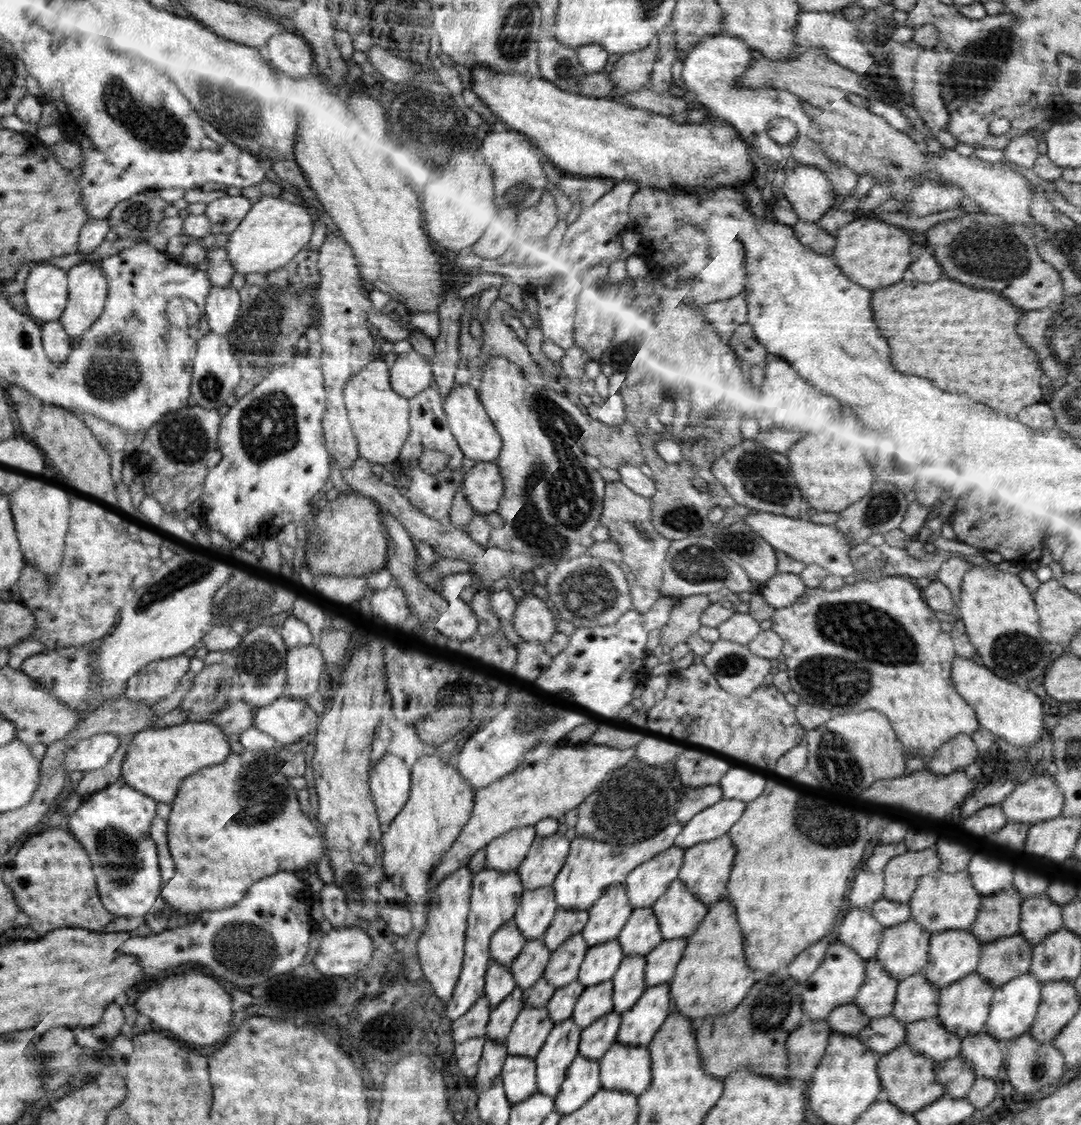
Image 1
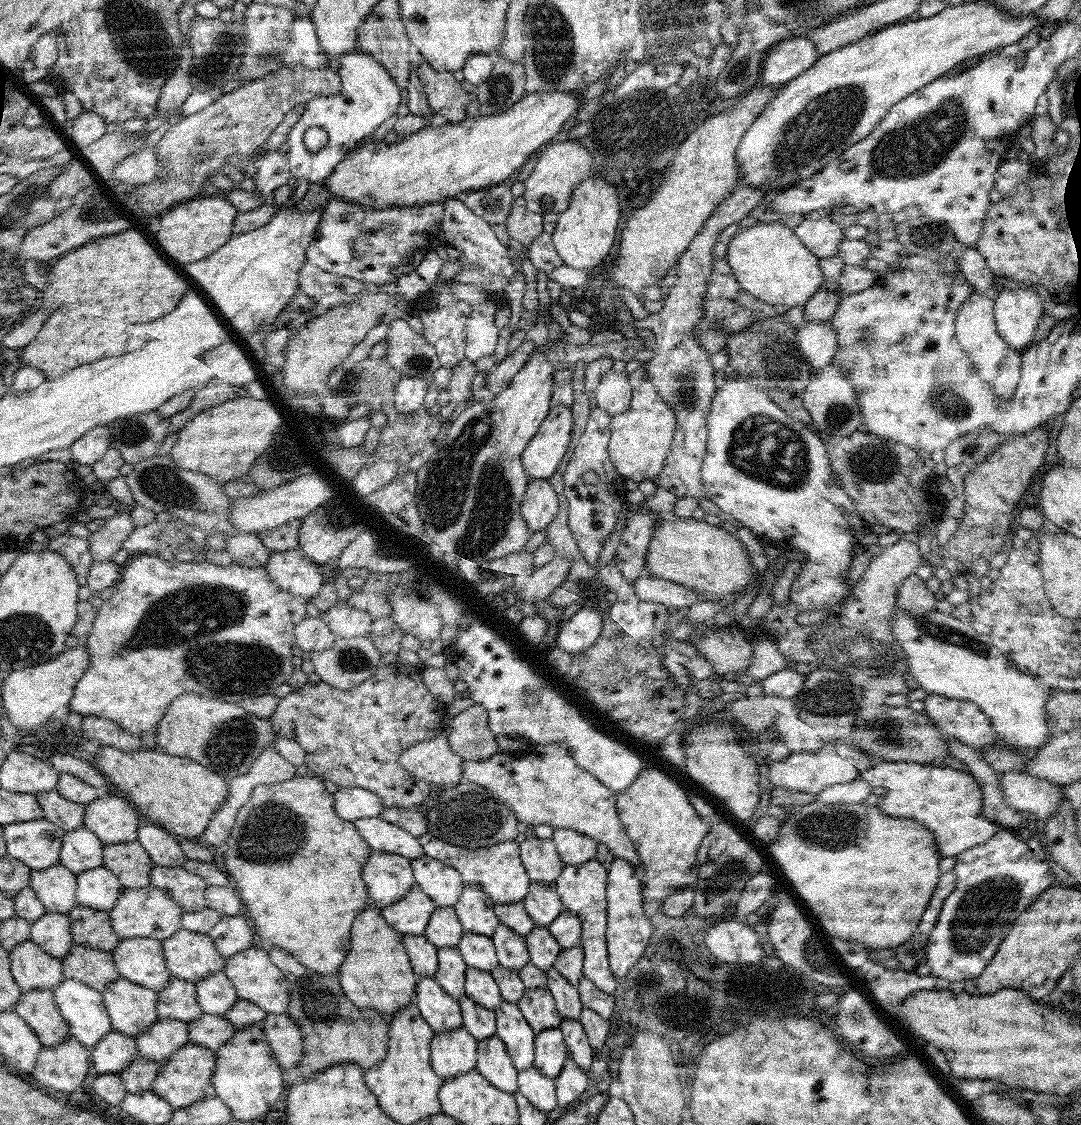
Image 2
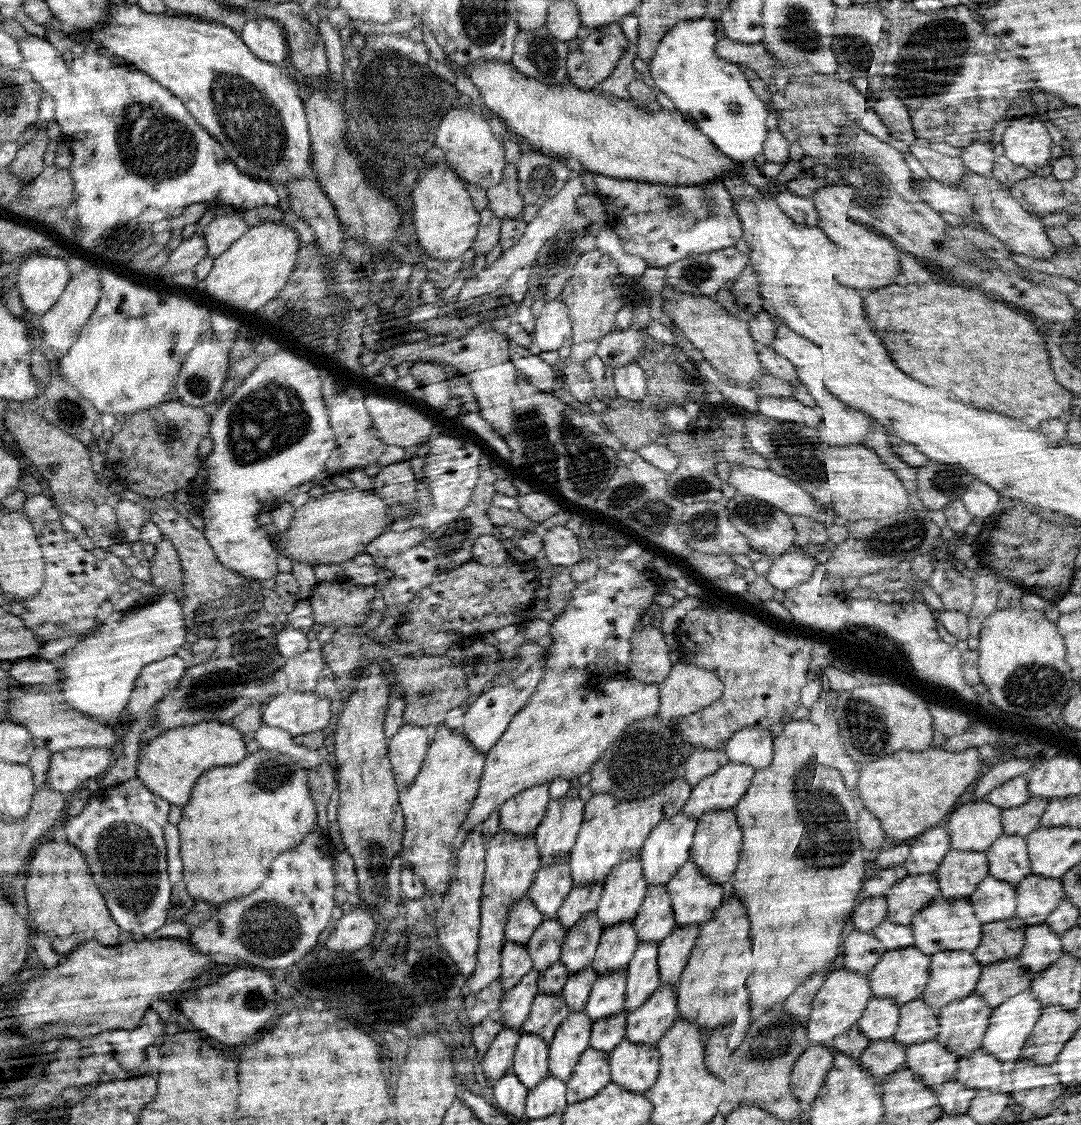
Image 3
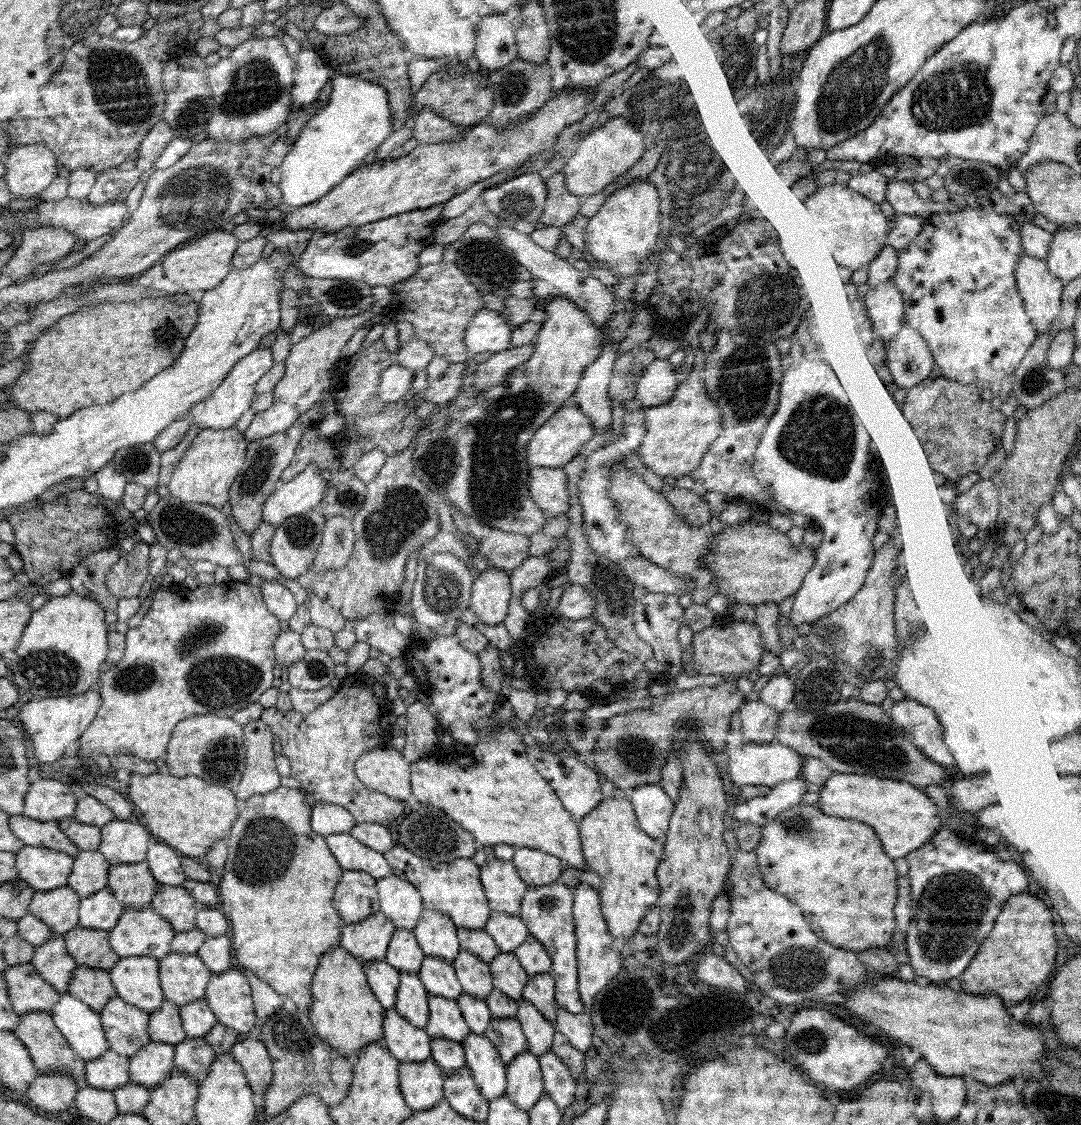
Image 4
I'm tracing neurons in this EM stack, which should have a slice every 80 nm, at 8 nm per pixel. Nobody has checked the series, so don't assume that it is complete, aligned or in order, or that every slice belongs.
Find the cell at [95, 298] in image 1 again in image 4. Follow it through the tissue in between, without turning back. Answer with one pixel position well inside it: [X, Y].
[1041, 290]

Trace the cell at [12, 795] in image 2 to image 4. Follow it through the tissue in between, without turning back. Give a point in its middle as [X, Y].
[38, 833]

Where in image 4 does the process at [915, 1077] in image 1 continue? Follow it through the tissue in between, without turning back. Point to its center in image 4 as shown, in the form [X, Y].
[170, 1105]

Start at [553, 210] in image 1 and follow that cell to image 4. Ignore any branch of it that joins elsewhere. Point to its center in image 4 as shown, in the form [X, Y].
[562, 209]

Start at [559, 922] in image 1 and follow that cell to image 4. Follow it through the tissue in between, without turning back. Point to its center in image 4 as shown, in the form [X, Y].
[480, 941]

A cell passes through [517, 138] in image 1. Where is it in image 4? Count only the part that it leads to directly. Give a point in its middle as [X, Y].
[602, 157]

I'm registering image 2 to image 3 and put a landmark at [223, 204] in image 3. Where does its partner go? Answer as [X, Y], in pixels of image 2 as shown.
[824, 211]

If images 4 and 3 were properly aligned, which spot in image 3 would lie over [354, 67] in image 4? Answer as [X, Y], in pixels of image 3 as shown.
[691, 11]

